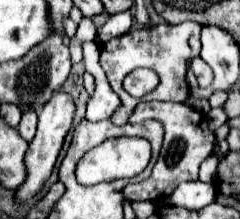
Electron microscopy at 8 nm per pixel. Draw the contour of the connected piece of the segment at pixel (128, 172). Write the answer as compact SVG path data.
M116 138L88 150L76 164L76 180L82 186L120 178L132 178L150 162L150 144L142 138Z

